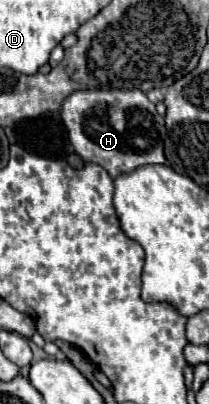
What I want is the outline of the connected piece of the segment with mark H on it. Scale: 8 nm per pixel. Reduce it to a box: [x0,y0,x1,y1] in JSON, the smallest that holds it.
[61,89,165,177]

